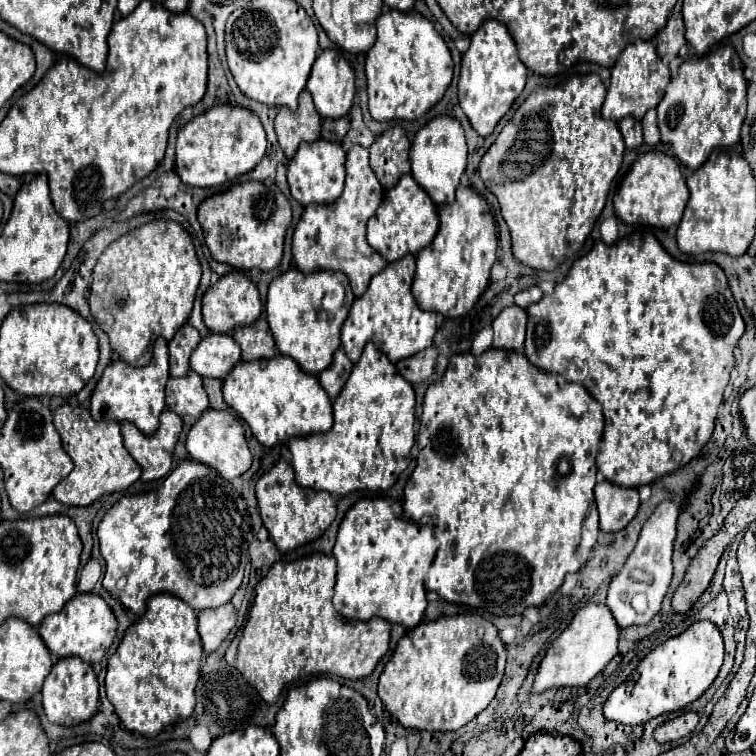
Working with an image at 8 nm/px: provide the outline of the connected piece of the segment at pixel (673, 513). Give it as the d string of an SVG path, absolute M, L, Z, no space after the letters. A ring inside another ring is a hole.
M663 500L651 518L645 522L639 542L631 556L627 558L621 572L611 580L609 594L607 594L607 606L611 608L615 620L619 620L621 628L633 626L633 624L647 624L651 618L661 610L661 602L669 590L671 578L673 578L673 542L677 536L677 518L679 508L671 500ZM637 594L645 594L645 604L637 606Z

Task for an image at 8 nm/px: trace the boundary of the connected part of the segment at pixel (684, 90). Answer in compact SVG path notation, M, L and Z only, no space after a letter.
M729 44L719 46L717 50L709 52L703 58L687 60L679 68L679 74L667 86L667 92L661 100L661 104L657 106L661 142L671 148L671 152L679 158L681 164L685 164L691 170L699 170L699 166L703 166L703 162L709 158L713 148L733 146L739 142L741 124L745 120L745 108L747 108L747 80L743 78L741 60L735 54L733 46L729 46Z

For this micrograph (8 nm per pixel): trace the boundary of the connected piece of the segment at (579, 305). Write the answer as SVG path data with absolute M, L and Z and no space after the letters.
M633 232L611 246L607 246L605 242L597 242L589 254L575 260L569 276L555 288L555 292L551 296L543 296L541 302L531 304L527 308L527 314L529 314L529 320L527 320L525 356L529 358L529 362L533 366L537 366L539 370L559 374L559 376L567 378L569 382L583 384L603 408L605 428L603 428L603 436L601 436L597 468L609 482L615 482L619 486L639 488L643 484L651 484L659 476L679 470L683 464L687 464L691 458L695 458L701 452L701 448L707 444L707 440L713 434L717 410L723 402L723 390L729 382L729 374L735 364L733 352L735 352L735 346L737 346L741 334L745 332L745 322L739 314L737 302L729 290L723 270L717 264L711 264L711 262L683 264L683 262L675 260L651 232Z

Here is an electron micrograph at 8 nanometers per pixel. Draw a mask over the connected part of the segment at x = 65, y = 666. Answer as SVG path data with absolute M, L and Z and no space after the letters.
M61 658L43 684L43 708L45 716L53 724L77 726L89 720L99 710L99 682L93 668L81 658Z

